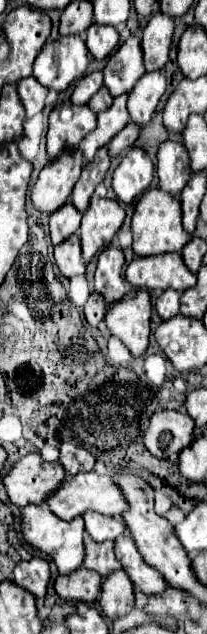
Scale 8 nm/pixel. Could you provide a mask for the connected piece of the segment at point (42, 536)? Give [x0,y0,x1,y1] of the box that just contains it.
[21,504,83,574]

